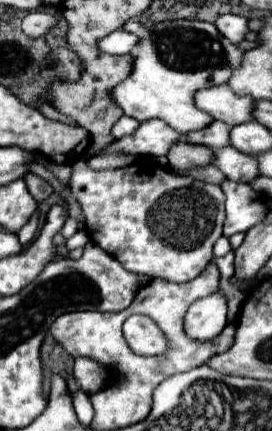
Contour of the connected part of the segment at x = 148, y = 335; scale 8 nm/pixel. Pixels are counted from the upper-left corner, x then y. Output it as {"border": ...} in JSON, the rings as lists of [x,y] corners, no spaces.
{"border":[[[131,315],[123,323],[123,335],[137,355],[163,355],[167,339],[159,325],[145,315]]]}

